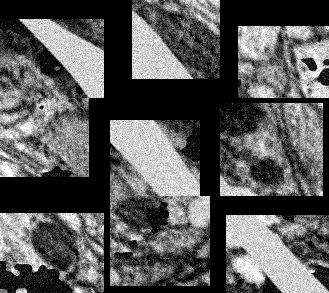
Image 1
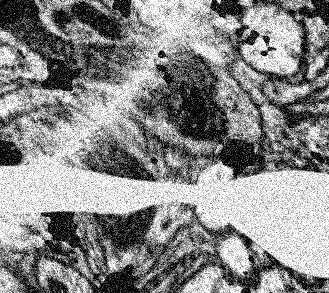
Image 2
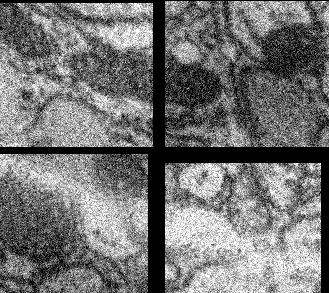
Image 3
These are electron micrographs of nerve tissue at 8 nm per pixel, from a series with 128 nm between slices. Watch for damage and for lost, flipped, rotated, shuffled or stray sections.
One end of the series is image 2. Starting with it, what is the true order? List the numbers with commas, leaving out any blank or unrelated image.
2, 1, 3

